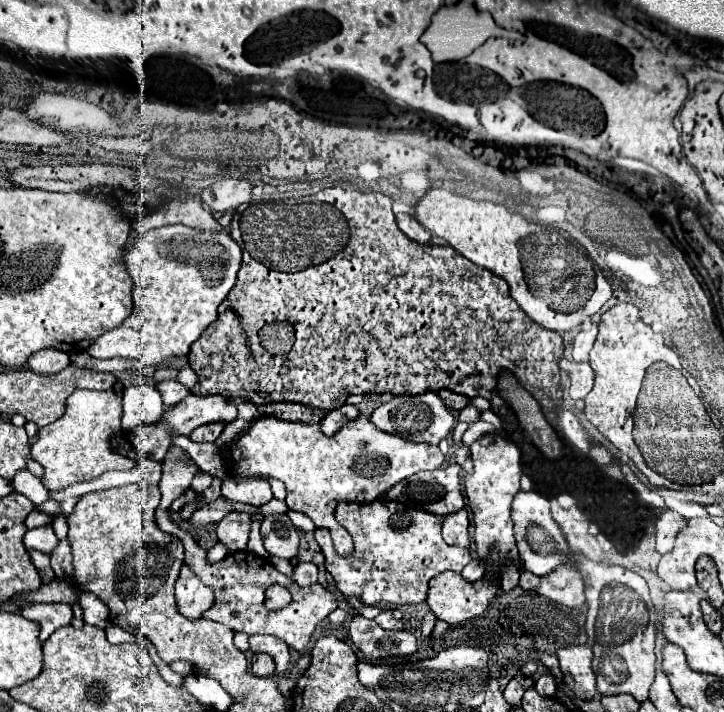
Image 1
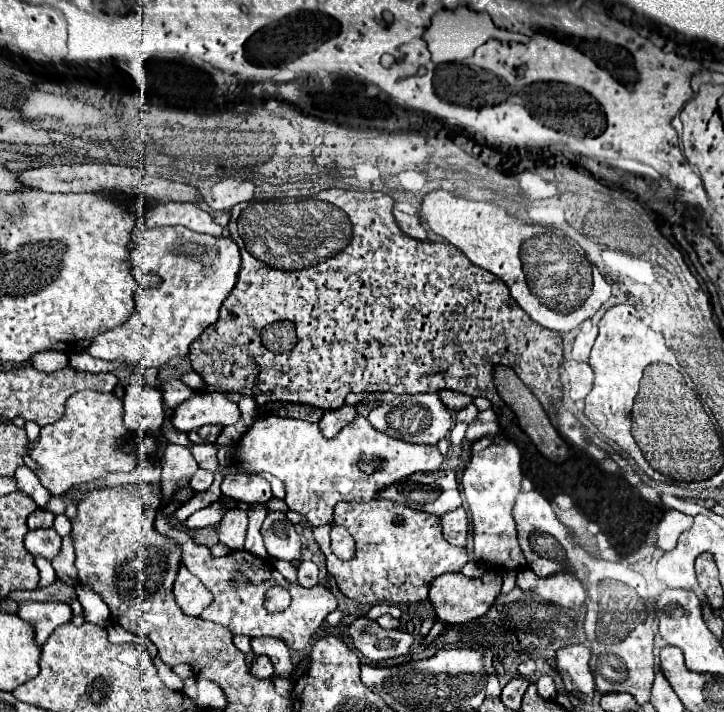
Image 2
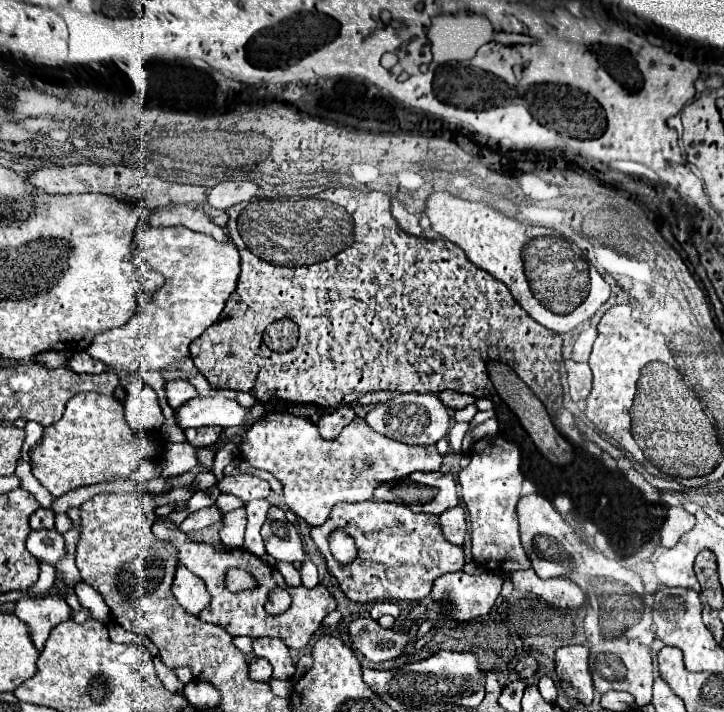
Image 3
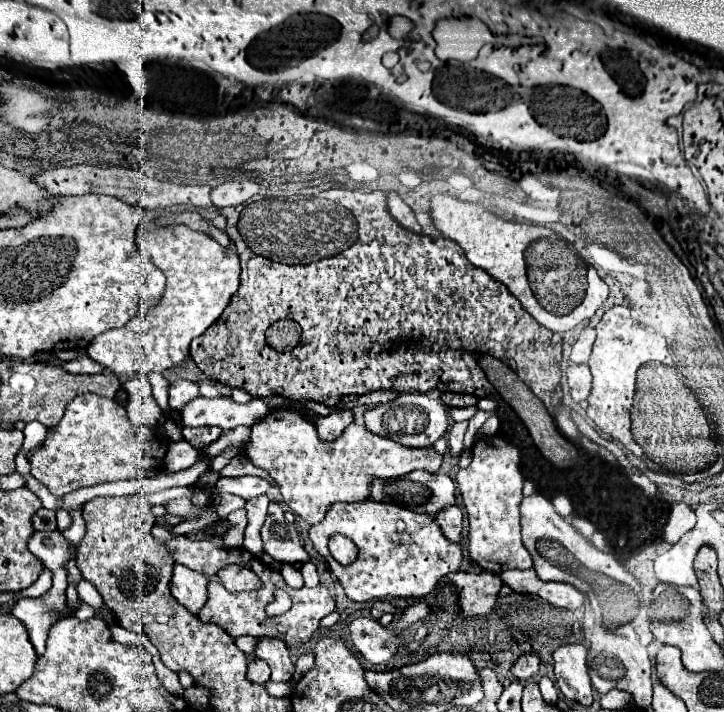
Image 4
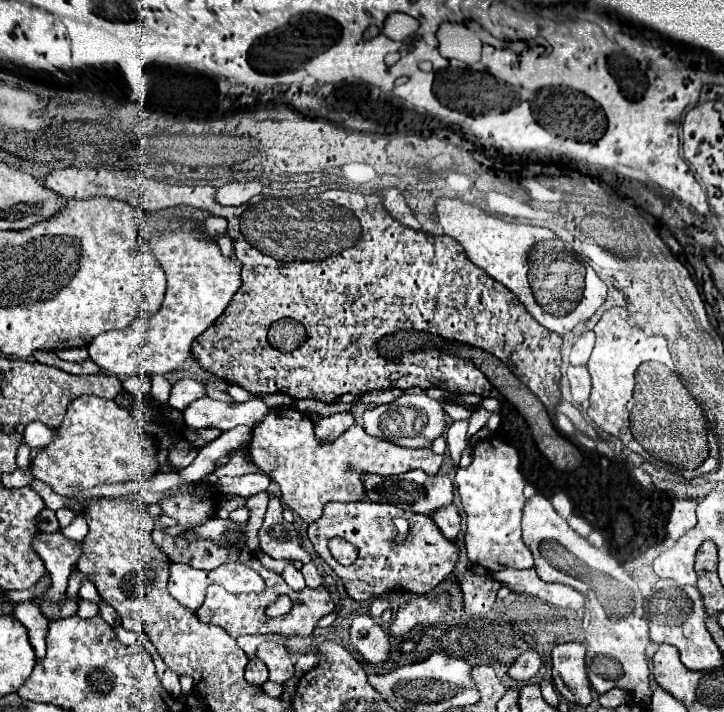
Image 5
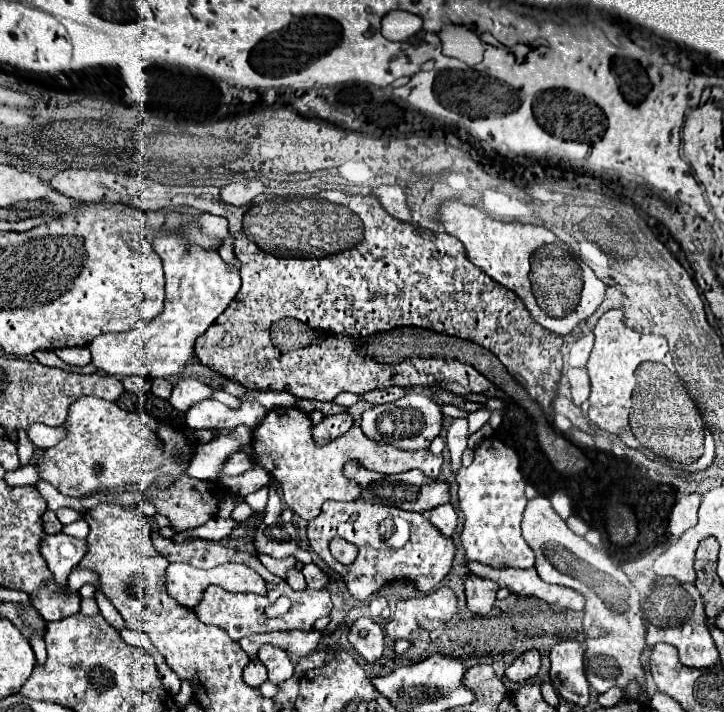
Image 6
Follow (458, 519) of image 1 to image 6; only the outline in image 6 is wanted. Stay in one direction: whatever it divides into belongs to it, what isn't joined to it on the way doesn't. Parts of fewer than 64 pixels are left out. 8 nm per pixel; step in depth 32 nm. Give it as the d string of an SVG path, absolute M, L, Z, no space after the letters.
M444 504L440 508L434 508L428 512L428 518L430 522L448 538L452 538L452 534L456 532L456 526L458 526L458 514L454 510L452 504Z

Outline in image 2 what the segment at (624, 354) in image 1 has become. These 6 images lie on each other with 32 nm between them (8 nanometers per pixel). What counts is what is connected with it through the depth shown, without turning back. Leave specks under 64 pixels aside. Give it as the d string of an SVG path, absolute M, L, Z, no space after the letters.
M618 304L618 306L610 308L610 310L606 310L606 314L600 320L600 334L598 334L598 338L594 342L592 352L590 352L590 366L592 366L596 378L594 378L592 392L586 396L584 414L600 430L600 434L604 434L612 442L616 442L620 446L620 450L624 450L638 464L638 468L642 472L646 472L656 482L664 482L664 476L660 476L660 472L650 468L650 464L642 456L638 444L634 442L634 438L630 434L630 428L632 428L632 418L630 418L632 404L634 404L634 398L636 398L636 394L640 390L640 380L642 380L644 368L648 364L652 364L652 362L676 364L678 356L672 352L672 348L666 346L666 340L664 340L662 334L648 328L636 316L634 306Z

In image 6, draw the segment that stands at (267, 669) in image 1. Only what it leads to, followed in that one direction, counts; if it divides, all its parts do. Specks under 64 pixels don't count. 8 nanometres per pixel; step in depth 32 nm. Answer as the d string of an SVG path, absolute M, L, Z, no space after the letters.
M252 658L250 664L244 668L244 682L252 688L258 688L260 684L264 684L268 680L266 676L266 668L258 658Z

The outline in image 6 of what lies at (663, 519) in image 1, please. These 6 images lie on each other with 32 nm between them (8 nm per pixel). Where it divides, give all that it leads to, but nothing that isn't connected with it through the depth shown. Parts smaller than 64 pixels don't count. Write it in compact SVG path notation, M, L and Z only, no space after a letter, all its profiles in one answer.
M684 494L676 498L676 504L670 514L668 532L672 538L682 536L688 528L692 528L698 522L698 506L702 496L700 494Z

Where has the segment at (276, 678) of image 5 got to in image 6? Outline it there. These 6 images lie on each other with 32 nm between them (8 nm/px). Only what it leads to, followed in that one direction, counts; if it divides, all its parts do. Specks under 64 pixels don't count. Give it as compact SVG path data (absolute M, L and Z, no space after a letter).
M264 644L258 650L258 658L268 668L268 680L272 684L282 684L284 680L288 680L294 674L294 664L290 662L288 652L278 648L278 646Z

